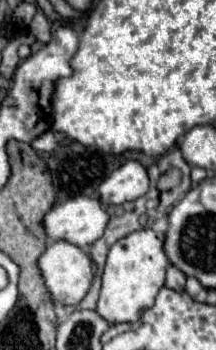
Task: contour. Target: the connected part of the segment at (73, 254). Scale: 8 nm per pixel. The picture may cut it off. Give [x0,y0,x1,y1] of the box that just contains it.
[39,241,93,305]

